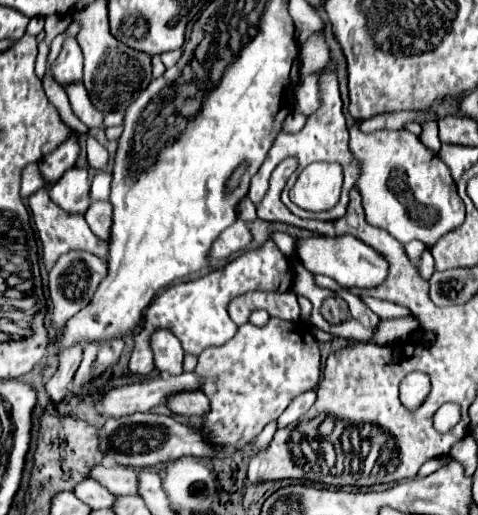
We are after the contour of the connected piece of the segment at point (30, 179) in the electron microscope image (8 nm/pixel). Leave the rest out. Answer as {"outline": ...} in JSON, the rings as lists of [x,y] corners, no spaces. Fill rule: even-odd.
{"outline":[[[28,164],[22,172],[22,198],[26,200],[28,196],[32,196],[34,192],[38,192],[40,188],[48,188],[50,184],[46,184],[46,180],[42,178],[40,170],[38,170],[38,164]]]}

